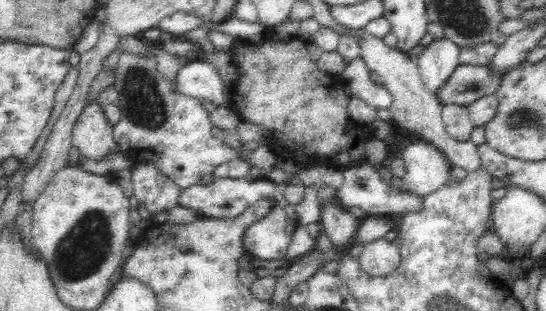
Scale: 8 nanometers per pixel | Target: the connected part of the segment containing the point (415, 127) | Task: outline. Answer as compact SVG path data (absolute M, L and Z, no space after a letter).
M364 32L360 39L360 57L366 62L368 69L380 75L381 84L391 93L393 103L389 108L390 122L398 130L408 131L416 137L424 139L424 142L435 145L449 161L451 166L460 166L466 170L474 171L482 167L478 146L472 141L456 141L445 130L441 119L443 105L426 88L422 81L416 58L411 59L404 52L388 47L383 39L379 39L370 33Z

